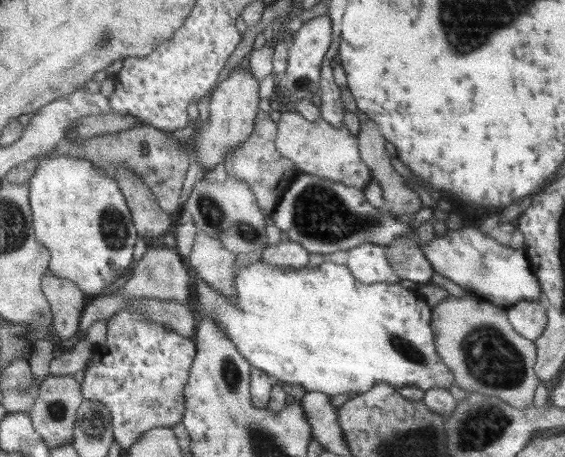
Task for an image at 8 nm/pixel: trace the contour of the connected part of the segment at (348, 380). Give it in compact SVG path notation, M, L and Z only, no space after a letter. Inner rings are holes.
M260 258L258 261L244 266L244 268L235 267L235 270L237 271L237 295L232 298L226 297L224 293L221 293L221 290L211 286L208 282L204 282L202 278L198 278L198 275L196 275L195 290L196 304L198 305L198 321L202 318L214 318L227 333L227 336L238 346L240 353L251 365L265 371L273 380L281 379L289 385L292 383L294 385L301 385L306 392L318 391L330 397L344 395L344 393L360 395L361 393L368 392L374 384L381 381L394 386L396 389L411 385L421 389L423 392L433 387L448 390L450 385L452 385L454 381L453 375L444 365L441 357L436 353L435 345L433 344L433 333L429 324L430 308L427 301L416 291L401 287L398 283L376 282L366 284L354 278L346 265L338 265L332 262L324 262L313 268L298 268L285 267L285 265L270 265L268 261Z

